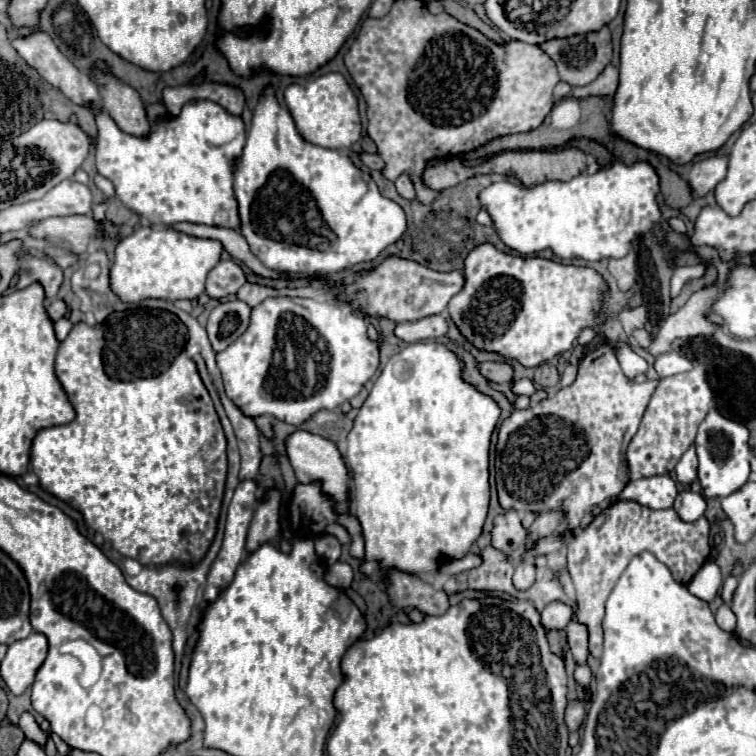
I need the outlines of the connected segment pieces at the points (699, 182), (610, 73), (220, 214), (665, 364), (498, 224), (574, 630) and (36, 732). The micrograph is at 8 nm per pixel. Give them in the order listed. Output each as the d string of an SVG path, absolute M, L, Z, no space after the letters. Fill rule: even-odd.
M721 155L695 163L687 177L693 189L693 195L705 197L709 191L713 191L717 183L725 179L725 169L727 169L727 157L721 157Z
M605 67L603 73L593 81L589 83L589 87L577 87L573 91L585 91L585 95L599 95L599 97L613 97L615 89L617 89L617 83L619 83L619 71L617 67Z
M195 101L181 109L177 119L159 121L157 127L145 139L137 139L133 135L123 133L113 119L103 111L87 105L87 109L95 115L97 121L97 171L107 177L115 185L117 197L133 211L149 219L155 225L171 225L179 221L219 225L219 227L239 227L237 201L233 195L235 181L235 165L233 159L239 159L245 147L243 121L239 117L229 115L213 101Z
M671 351L671 353L663 353L657 357L655 361L655 369L661 377L669 377L675 373L683 373L687 369L687 363L691 363L689 359L685 359L683 355Z
M617 161L595 175L581 173L567 183L545 181L531 189L513 185L509 181L493 183L481 191L479 199L483 209L487 209L489 215L493 217L493 227L497 229L499 237L511 249L519 253L535 253L541 249L551 249L561 259L581 257L587 261L599 261L607 257L623 257L631 249L633 239L641 233L647 233L647 231L653 231L657 235L663 233L657 227L661 217L655 201L657 193L659 193L659 177L649 163L635 163L627 167Z
M571 621L565 631L567 631L567 641L569 641L569 647L571 647L575 665L585 665L587 663L587 655L589 655L585 625L581 625L577 621Z
M23 713L21 719L19 719L19 727L21 727L21 731L25 733L27 739L35 741L39 747L45 747L45 743L47 743L47 733L37 725L37 721L33 719L33 715Z

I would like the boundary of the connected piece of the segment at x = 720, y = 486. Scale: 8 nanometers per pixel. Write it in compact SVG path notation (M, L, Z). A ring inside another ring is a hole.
M711 409L705 421L699 425L699 433L695 439L697 457L699 457L699 483L703 487L705 497L727 497L739 487L745 485L749 477L749 431L745 425L725 419L719 411Z

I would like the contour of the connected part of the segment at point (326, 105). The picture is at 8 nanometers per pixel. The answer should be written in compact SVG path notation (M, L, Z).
M341 73L321 75L307 81L305 85L289 85L285 91L285 103L297 129L313 145L343 151L351 149L351 145L361 137L363 127L359 117L359 103Z

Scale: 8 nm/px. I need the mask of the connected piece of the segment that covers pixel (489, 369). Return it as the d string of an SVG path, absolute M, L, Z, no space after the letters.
M479 363L477 369L491 383L509 383L513 379L513 369L507 363Z

